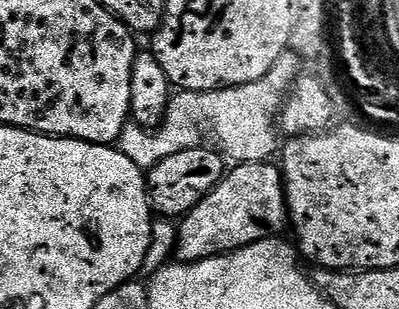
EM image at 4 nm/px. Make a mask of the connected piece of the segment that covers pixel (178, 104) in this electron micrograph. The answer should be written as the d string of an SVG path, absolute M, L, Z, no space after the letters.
M287 50L280 54L278 61L274 61L267 75L253 83L219 87L213 91L177 90L168 101L162 125L149 129L129 122L120 134L118 150L126 153L134 165L151 169L174 157L174 153L182 153L191 147L201 146L205 141L211 141L229 160L236 159L232 161L237 164L267 163L281 146L282 139L278 134L280 112L284 110L284 101L289 91L296 80L301 78L300 67L302 60L299 56Z

